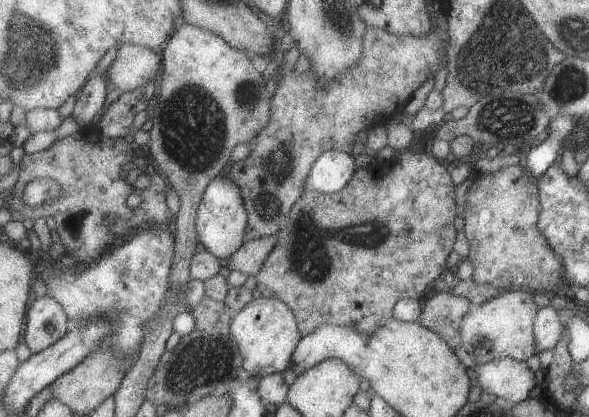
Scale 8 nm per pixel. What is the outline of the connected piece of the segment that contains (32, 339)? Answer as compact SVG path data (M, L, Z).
M51 295L34 297L27 313L23 339L38 352L58 343L73 328L64 306Z

